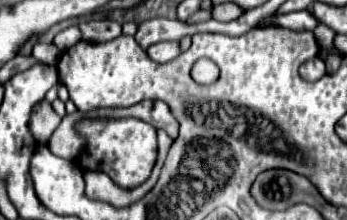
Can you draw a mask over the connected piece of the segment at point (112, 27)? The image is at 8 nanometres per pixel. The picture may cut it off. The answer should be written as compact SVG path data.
M89 20L79 24L85 42L109 42L121 36L121 24L113 20Z

